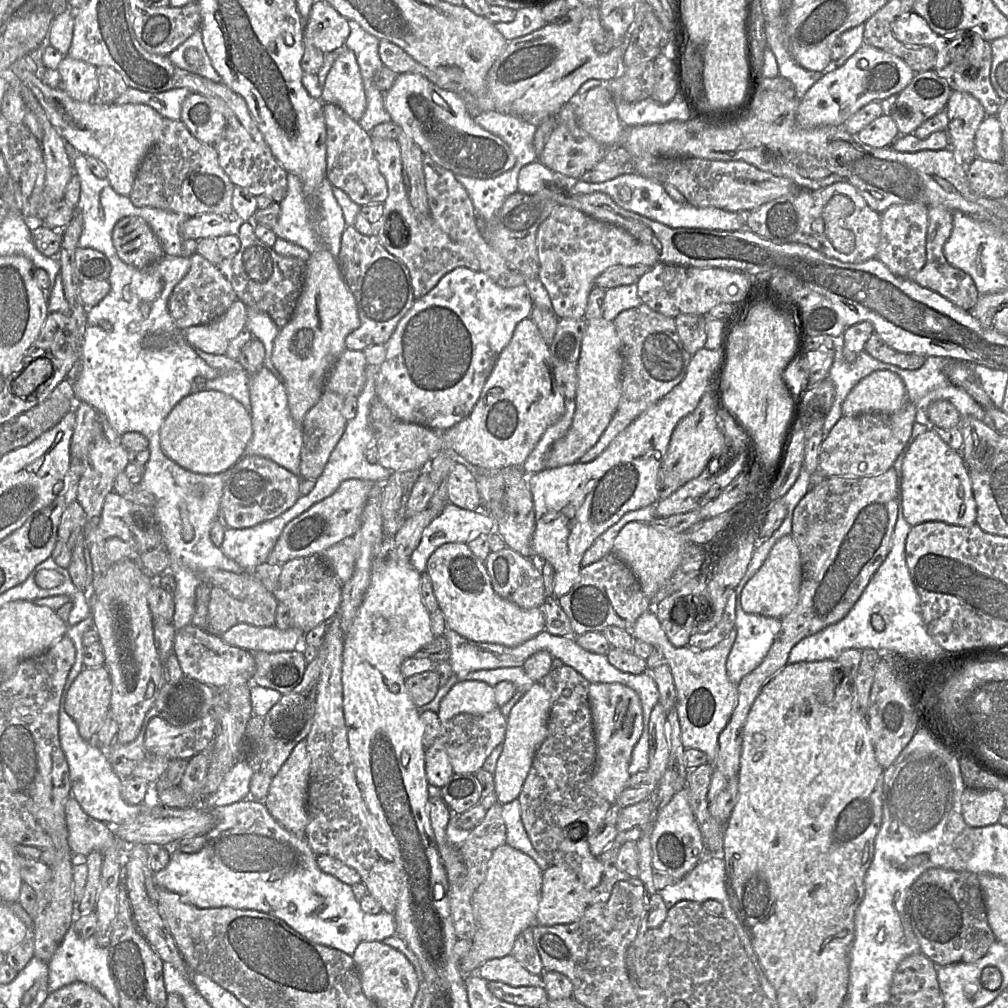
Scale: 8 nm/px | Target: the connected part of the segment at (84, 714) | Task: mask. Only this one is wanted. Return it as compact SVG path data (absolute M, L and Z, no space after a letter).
M105 665L84 667L71 684L66 712L76 722L81 737L90 741L100 730L110 709L112 682Z

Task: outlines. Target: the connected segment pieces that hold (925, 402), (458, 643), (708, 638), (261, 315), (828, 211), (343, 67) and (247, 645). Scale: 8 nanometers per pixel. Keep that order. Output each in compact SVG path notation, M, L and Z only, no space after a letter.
M952 383L930 391L918 401L915 422L924 424L930 429L933 423L927 416L927 410L932 402L938 400L946 400L952 403L960 416L972 416L992 427L992 420L986 414L986 410L964 389Z
M446 625L445 632L443 634L447 639L450 646L450 657L449 663L452 667L453 675L448 679L447 683L443 686L440 686L435 697L426 705L417 707L419 713L423 711L430 710L438 713L439 705L443 697L448 693L448 691L459 682L459 678L457 675L466 674L472 671L477 670L488 670L488 669L496 669L501 667L523 667L524 662L534 653L547 649L547 648L556 648L557 645L563 648L566 648L566 645L577 645L576 643L569 643L568 636L557 636L552 635L547 631L541 631L531 639L526 642L514 646L508 647L501 644L495 643L484 643L484 642L475 642L465 637L461 636L454 630L450 629Z
M731 591L720 622L705 633L693 633L688 645L694 650L706 650L721 642L730 631L735 628L736 619L736 593Z
M247 308L246 327L250 330L254 338L262 342L265 349L263 366L268 368L272 374L282 382L282 375L272 363L272 351L274 341L280 328L273 322L265 312Z
M835 195L825 205L821 218L824 234L839 251L849 253L855 245L855 236L845 228L844 218L854 210L853 202L845 195Z
M343 48L326 77L321 100L339 106L355 121L363 116L367 101L360 68L353 51Z
M238 623L221 635L221 639L232 646L250 652L280 652L300 648L304 633L290 626L285 630L275 626L260 627L247 623Z

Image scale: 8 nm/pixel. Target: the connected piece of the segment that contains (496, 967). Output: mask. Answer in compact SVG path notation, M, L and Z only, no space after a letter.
M511 955L486 961L476 974L488 982L497 981L512 987L543 986L541 976L527 971Z

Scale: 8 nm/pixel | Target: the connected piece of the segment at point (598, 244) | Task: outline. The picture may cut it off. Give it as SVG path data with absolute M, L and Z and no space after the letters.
M558 205L537 230L538 278L549 293L552 310L561 318L585 318L588 296L596 278L610 267L654 266L658 252L623 228L595 219L568 205Z

